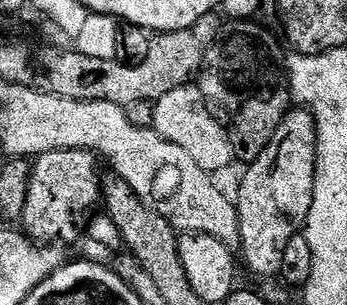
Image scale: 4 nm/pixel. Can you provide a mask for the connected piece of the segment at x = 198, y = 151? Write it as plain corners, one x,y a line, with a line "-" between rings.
193,83
180,86
164,98
154,101
154,131
160,134
162,140
172,142
172,146
180,146
180,150
187,152
196,161
196,166
211,174
219,174
229,164
235,163
234,147
220,122
208,110
208,102
204,102
201,88

